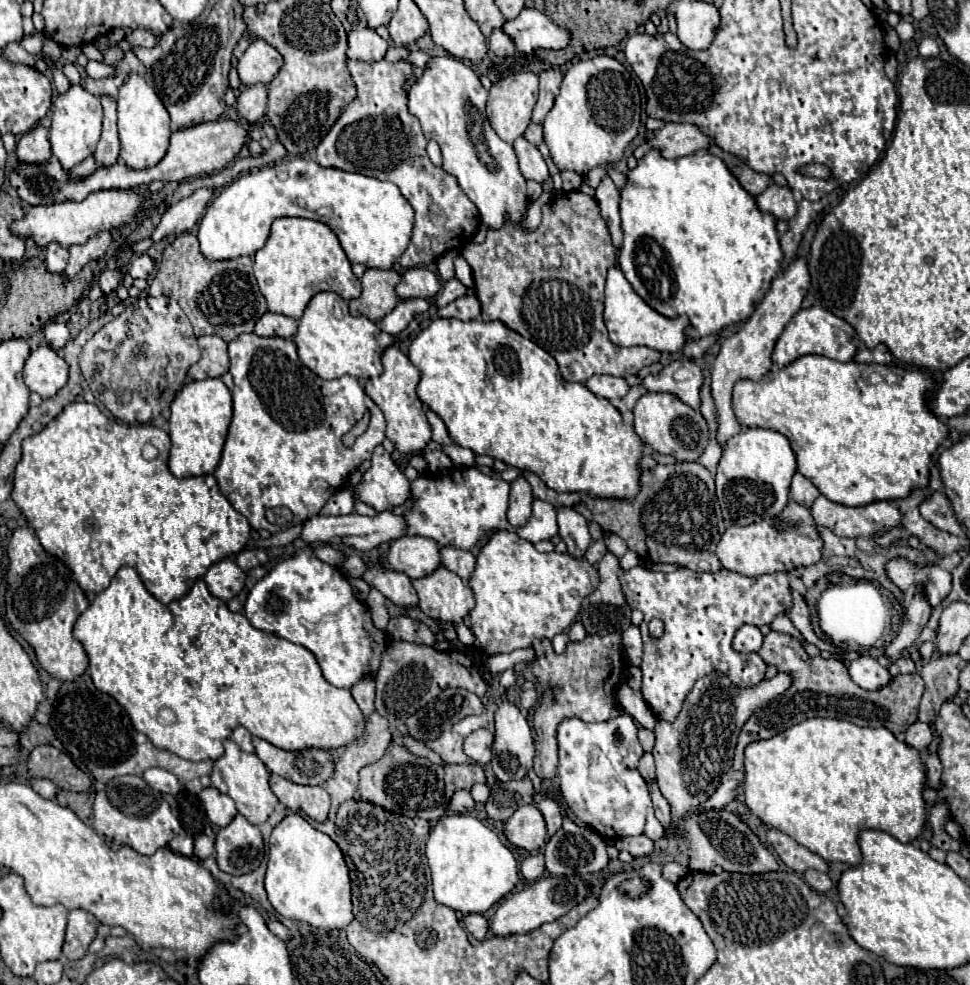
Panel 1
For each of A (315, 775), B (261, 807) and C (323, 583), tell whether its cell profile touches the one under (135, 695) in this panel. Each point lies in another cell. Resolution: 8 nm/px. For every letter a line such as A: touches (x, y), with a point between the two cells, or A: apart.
A: touches (291, 750)
B: touches (223, 749)
C: touches (300, 645)

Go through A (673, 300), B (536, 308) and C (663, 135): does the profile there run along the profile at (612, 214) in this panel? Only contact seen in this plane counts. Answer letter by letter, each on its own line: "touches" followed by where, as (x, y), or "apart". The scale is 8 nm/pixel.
A: touches (620, 220)
B: touches (605, 222)
C: apart

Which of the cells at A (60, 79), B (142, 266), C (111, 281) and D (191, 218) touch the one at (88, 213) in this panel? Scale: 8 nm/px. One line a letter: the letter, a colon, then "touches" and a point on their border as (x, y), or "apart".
A: apart
B: apart
C: apart
D: apart

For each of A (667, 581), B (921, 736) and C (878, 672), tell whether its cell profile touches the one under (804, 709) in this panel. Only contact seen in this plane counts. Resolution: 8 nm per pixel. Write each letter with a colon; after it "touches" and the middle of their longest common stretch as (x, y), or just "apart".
A: touches (762, 659)
B: touches (910, 725)
C: touches (863, 687)

